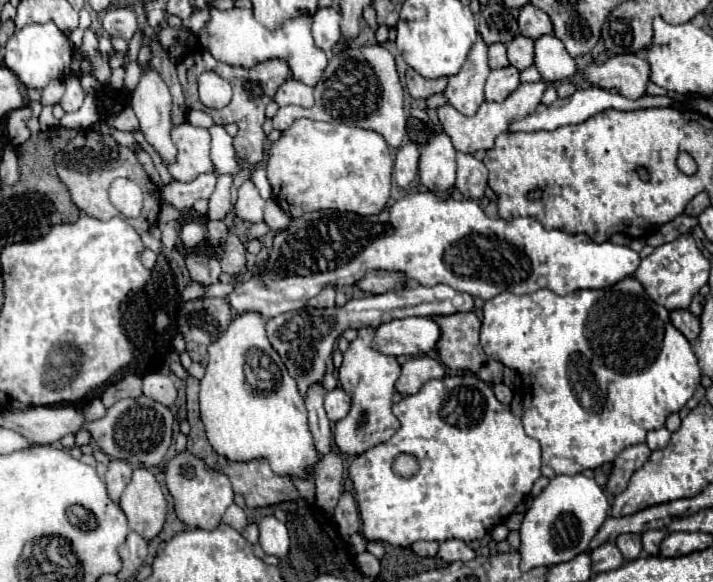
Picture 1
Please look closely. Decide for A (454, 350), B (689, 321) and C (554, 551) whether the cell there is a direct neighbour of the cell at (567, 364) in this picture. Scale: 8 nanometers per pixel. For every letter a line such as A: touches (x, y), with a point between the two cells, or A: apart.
A: touches (483, 348)
B: touches (677, 328)
C: touches (565, 474)

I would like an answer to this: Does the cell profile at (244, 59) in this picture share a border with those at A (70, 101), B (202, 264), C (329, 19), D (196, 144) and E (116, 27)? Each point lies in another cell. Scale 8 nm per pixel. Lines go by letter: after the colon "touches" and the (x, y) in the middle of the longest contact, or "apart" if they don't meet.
A: apart
B: apart
C: touches (313, 38)
D: apart
E: apart

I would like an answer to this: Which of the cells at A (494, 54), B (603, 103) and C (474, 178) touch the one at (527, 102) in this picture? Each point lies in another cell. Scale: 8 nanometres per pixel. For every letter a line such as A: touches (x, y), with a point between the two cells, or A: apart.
A: apart
B: touches (523, 118)
C: touches (465, 152)

